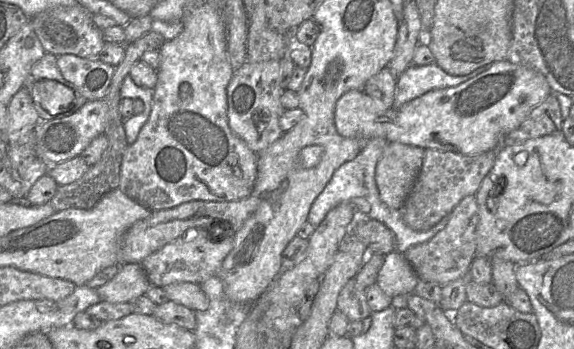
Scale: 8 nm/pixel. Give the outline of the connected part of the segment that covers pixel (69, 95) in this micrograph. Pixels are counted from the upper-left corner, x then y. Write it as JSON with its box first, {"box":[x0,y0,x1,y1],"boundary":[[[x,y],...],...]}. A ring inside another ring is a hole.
{"box":[33,79,75,117],"boundary":[[[41,79],[33,86],[33,98],[53,117],[63,117],[71,114],[75,99],[74,91],[62,83]]]}

